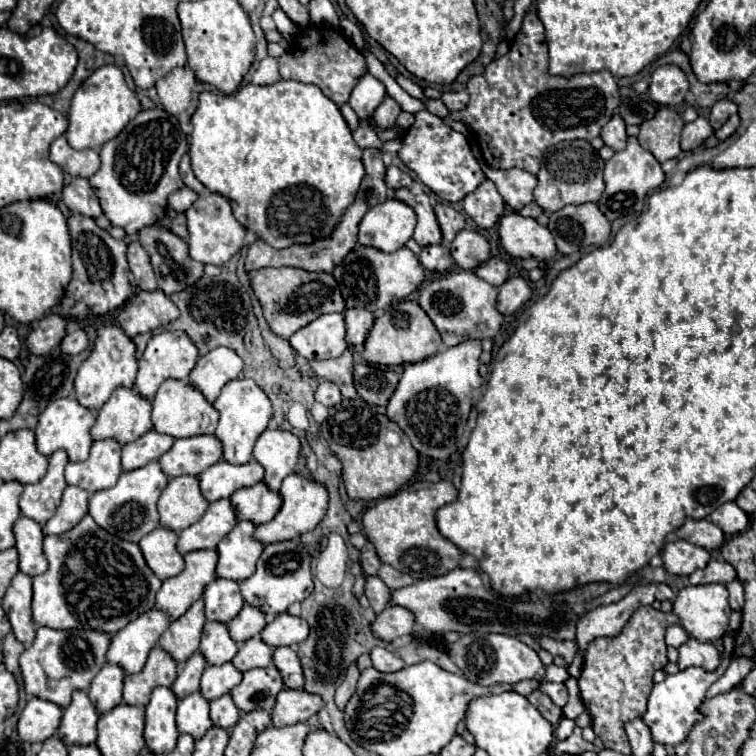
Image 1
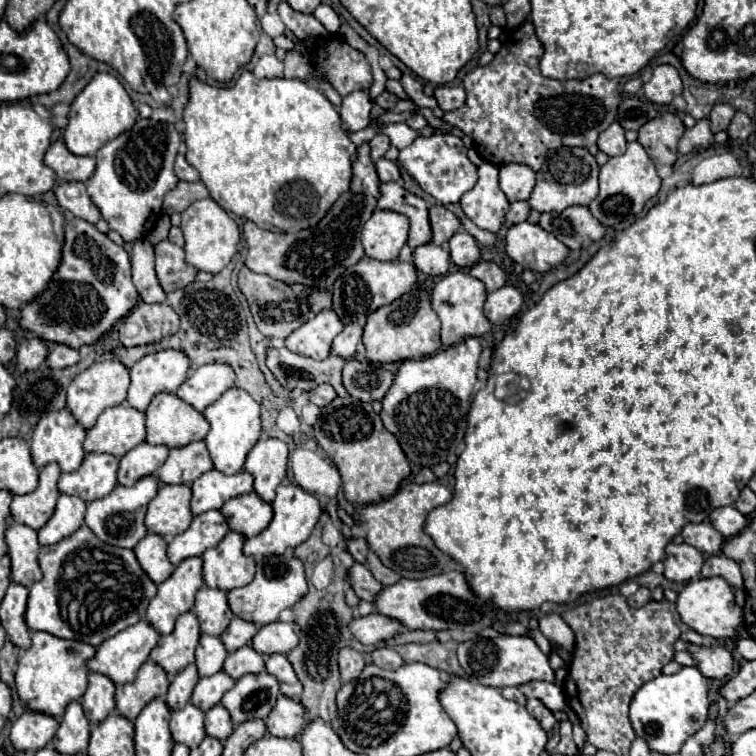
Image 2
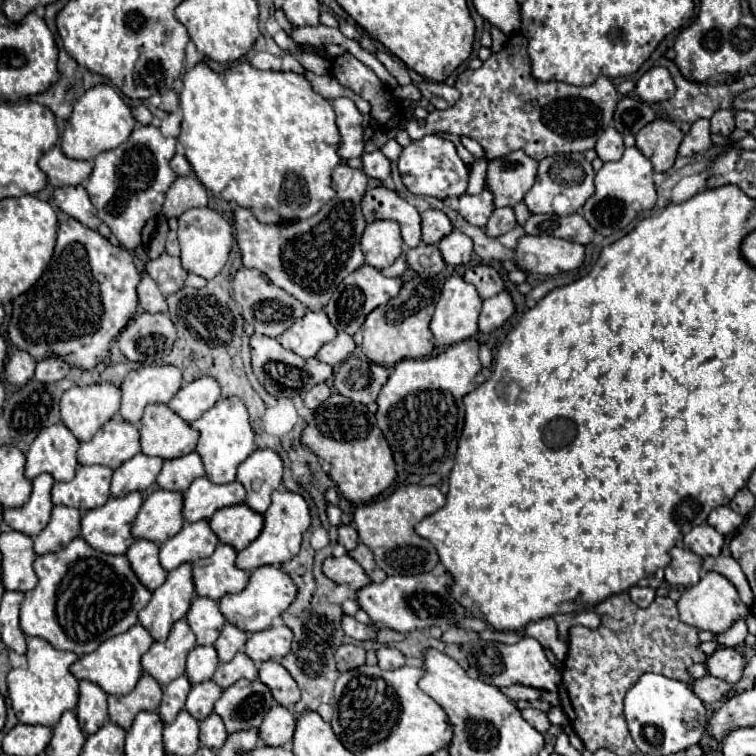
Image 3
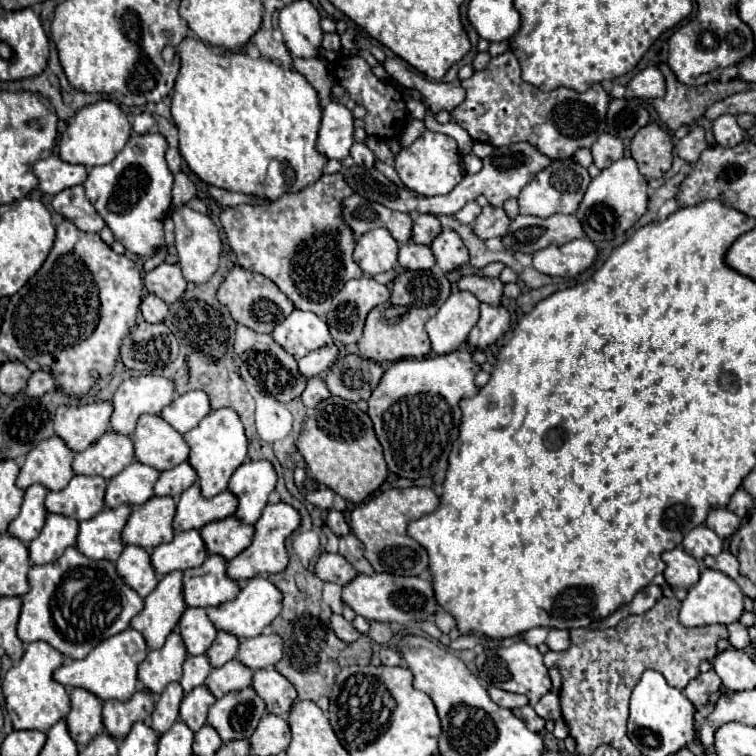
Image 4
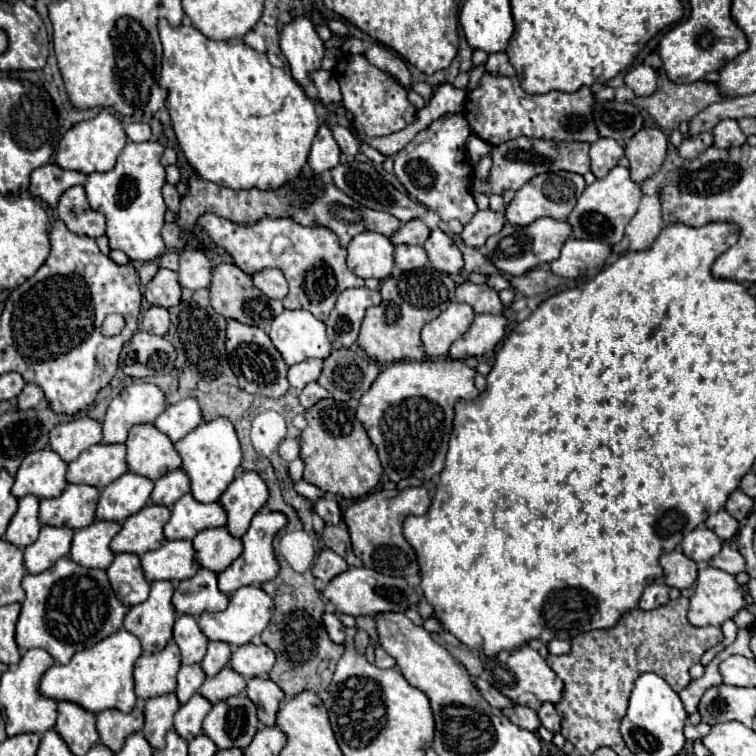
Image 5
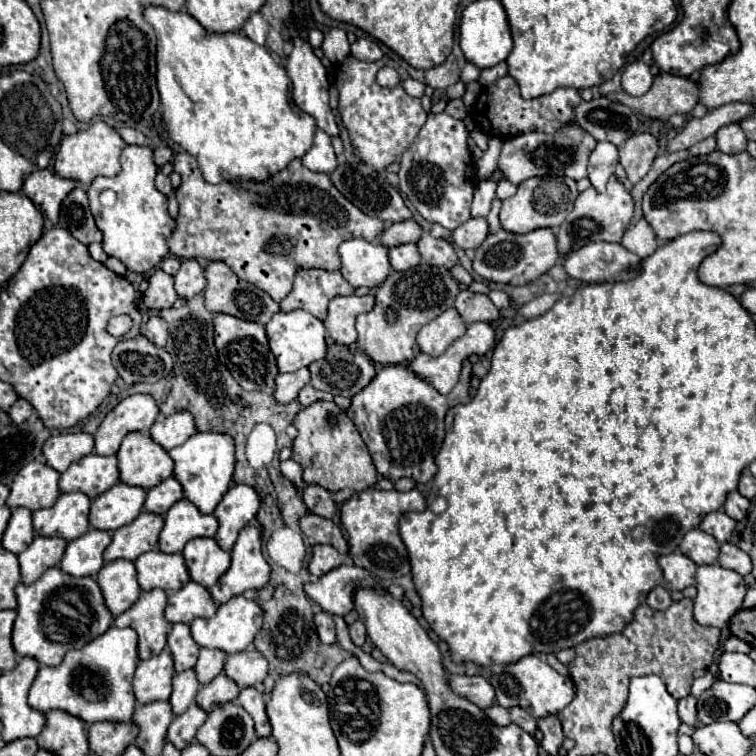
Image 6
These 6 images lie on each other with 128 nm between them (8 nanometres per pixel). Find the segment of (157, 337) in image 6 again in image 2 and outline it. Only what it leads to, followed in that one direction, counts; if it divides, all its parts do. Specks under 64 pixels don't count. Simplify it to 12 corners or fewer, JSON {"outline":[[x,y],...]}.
{"outline":[[134,242],[132,278],[146,304],[166,302],[154,272],[154,248]]}

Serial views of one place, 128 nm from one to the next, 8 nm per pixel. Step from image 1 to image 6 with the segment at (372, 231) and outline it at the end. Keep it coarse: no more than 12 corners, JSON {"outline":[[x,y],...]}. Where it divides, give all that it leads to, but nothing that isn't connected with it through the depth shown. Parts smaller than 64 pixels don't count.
{"outline":[[340,244],[340,272],[354,288],[376,288],[392,270],[382,244]]}

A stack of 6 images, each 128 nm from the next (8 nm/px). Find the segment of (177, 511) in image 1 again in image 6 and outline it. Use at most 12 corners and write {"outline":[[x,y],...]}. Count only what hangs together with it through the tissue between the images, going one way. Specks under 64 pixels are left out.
{"outline":[[142,512],[114,532],[104,562],[156,550],[162,516]]}

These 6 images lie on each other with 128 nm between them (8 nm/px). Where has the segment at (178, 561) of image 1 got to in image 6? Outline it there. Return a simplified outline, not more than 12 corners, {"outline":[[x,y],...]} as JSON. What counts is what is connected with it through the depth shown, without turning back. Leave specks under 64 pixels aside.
{"outline":[[128,560],[104,564],[96,582],[112,616],[140,596],[136,568]]}

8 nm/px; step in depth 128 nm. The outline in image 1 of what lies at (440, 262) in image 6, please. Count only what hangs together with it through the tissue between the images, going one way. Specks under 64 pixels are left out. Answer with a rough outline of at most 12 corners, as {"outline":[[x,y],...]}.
{"outline":[[460,230],[452,240],[452,256],[464,270],[490,258],[486,238]]}

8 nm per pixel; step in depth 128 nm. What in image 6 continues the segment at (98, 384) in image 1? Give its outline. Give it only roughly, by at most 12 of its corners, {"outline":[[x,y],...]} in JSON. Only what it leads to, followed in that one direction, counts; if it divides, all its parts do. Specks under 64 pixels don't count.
{"outline":[[86,432],[48,438],[42,446],[46,466],[60,474],[94,452]]}

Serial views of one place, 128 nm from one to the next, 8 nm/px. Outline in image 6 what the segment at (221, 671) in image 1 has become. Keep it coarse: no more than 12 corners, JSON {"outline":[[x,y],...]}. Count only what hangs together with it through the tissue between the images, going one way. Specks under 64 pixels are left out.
{"outline":[[192,704],[176,716],[166,740],[178,750],[192,744],[206,712]]}

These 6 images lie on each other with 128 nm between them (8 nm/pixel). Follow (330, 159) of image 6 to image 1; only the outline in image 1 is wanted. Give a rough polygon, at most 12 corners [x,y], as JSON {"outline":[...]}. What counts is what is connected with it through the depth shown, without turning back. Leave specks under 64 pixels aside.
{"outline":[[364,74],[348,104],[360,120],[372,118],[386,96],[384,84]]}

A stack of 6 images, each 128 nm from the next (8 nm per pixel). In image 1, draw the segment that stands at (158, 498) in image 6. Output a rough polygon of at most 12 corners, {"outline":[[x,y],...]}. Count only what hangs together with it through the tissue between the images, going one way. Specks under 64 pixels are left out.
{"outline":[[214,436],[176,440],[158,462],[168,478],[198,476],[222,452]]}

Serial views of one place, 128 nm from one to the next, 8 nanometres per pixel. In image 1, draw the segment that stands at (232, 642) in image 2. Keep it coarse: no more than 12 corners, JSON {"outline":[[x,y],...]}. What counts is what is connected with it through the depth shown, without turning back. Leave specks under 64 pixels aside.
{"outline":[[244,604],[228,622],[230,638],[240,644],[256,638],[266,616]]}

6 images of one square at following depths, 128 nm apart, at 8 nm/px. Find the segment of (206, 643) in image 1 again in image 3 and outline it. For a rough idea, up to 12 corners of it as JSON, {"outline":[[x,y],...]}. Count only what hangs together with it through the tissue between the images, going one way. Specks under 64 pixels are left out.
{"outline":[[214,646],[194,648],[186,660],[192,684],[212,678],[218,656]]}

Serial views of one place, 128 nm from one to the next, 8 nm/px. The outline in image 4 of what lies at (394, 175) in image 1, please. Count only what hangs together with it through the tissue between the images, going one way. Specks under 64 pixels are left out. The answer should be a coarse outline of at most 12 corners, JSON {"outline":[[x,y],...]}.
{"outline":[[352,144],[350,156],[356,164],[372,168],[374,154],[366,144]]}

